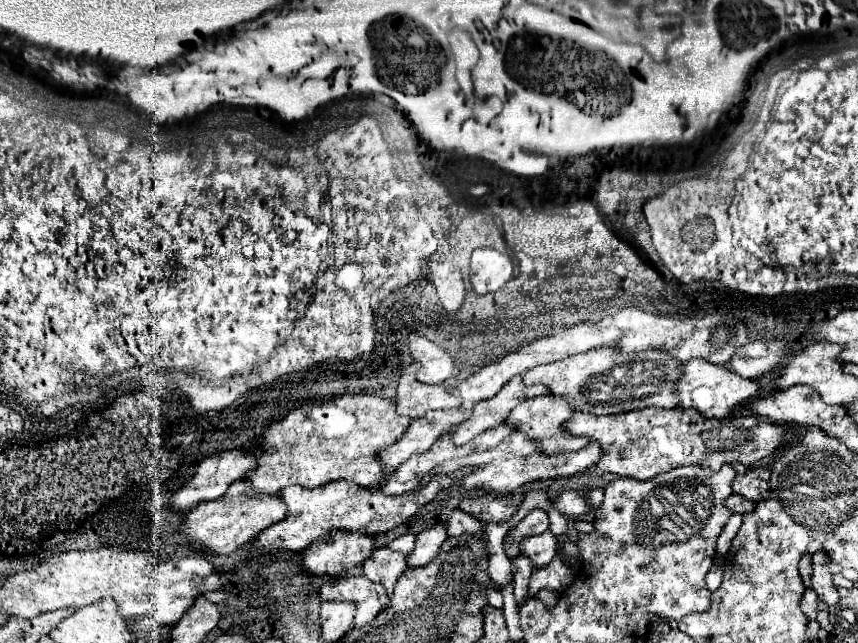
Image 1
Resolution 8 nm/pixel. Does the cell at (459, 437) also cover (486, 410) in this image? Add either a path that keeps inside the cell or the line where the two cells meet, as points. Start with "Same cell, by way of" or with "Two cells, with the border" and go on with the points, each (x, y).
Same cell, by way of (467, 425)

